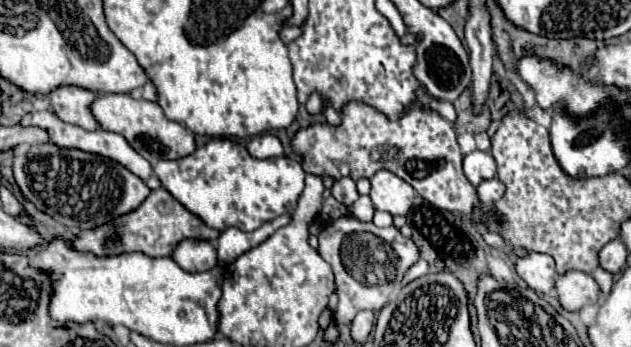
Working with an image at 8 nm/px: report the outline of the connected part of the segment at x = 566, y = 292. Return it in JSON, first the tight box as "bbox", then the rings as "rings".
{"bbox":[555,271,601,311],"rings":[[[569,271],[561,275],[555,283],[559,291],[559,303],[565,311],[579,311],[585,305],[593,305],[599,301],[601,291],[595,279],[583,271]]]}

